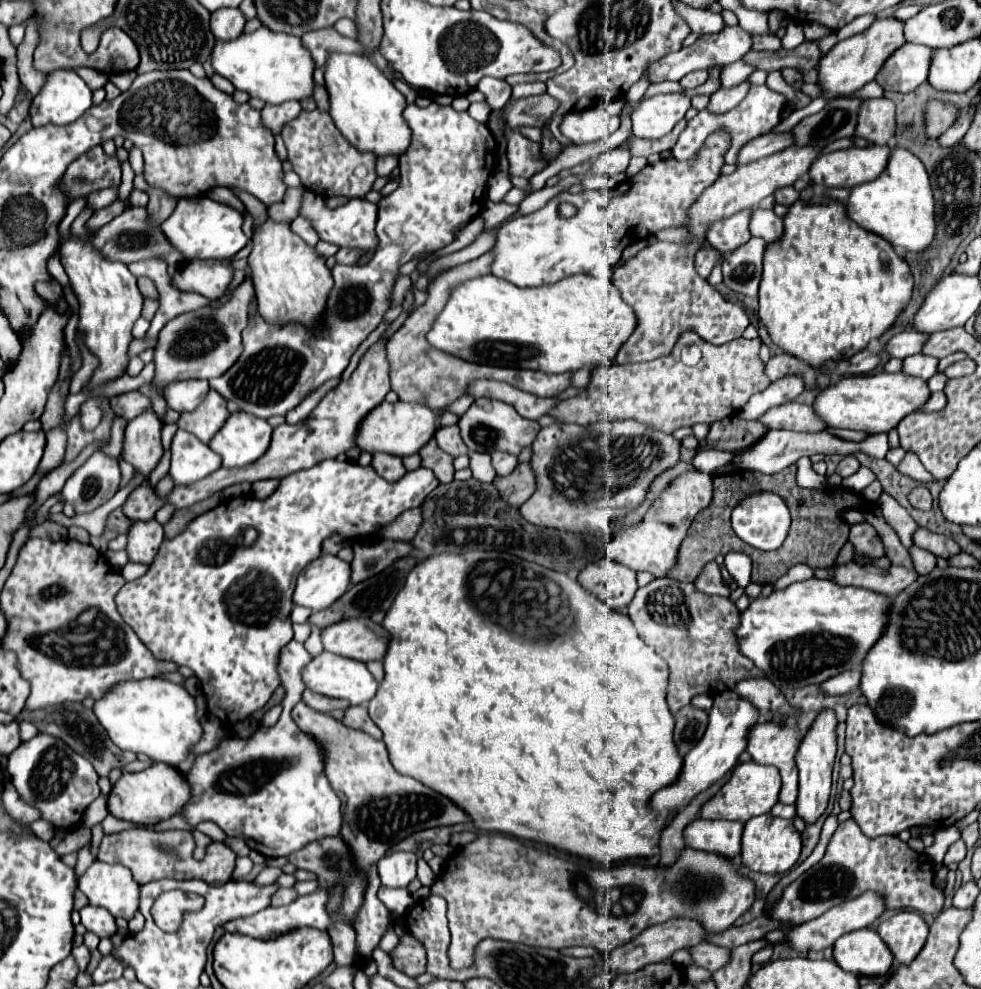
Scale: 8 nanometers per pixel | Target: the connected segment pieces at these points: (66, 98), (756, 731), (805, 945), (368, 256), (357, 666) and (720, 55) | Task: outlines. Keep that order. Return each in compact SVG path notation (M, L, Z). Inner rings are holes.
M55 69L49 71L45 77L45 85L41 91L33 97L31 107L29 107L29 117L33 127L43 127L43 125L67 125L73 123L79 115L83 115L91 105L91 89L85 85L85 81L71 69Z
M763 723L755 725L749 735L747 751L753 761L761 765L775 765L781 771L783 787L779 793L779 801L785 805L793 805L797 801L797 765L795 753L799 749L797 725L783 723Z
M865 891L859 897L839 903L837 907L829 909L825 915L809 921L809 923L801 923L797 925L787 937L789 937L789 945L799 949L799 951L821 951L825 947L831 947L841 935L869 927L871 923L875 923L875 919L879 919L885 913L885 897L877 891Z
M285 171L283 173L283 183L291 189L303 189L303 197L301 197L301 207L299 207L299 215L305 217L307 221L311 221L313 229L317 231L319 239L327 241L327 243L333 243L337 247L353 247L353 249L359 249L363 251L363 257L359 259L357 265L365 265L373 259L375 255L375 249L377 249L377 235L375 235L375 219L377 219L377 205L365 201L365 199L351 199L347 201L345 205L337 207L337 209L329 209L325 205L325 199L321 195L315 195L313 191L307 191L297 173L295 171Z
M323 651L317 657L313 657L301 669L301 677L303 677L303 683L307 689L311 689L319 695L325 695L325 697L347 699L351 705L365 705L377 693L377 681L373 679L373 675L369 673L365 663L347 659L347 657L337 657L329 651Z
M739 25L737 27L725 27L721 35L703 35L699 41L691 47L683 47L681 51L675 51L673 55L667 55L665 59L659 59L653 63L647 71L649 83L661 83L661 81L679 81L683 75L697 71L697 69L711 69L715 65L729 65L739 59L743 59L745 53L751 51L753 39L747 31L743 31Z

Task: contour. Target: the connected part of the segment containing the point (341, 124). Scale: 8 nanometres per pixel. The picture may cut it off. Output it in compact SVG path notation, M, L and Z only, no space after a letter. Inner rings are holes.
M333 53L327 61L327 71L325 71L325 83L327 83L327 93L329 93L329 115L335 123L335 127L341 131L341 135L357 147L361 153L373 153L377 157L387 157L387 155L405 155L409 145L411 145L411 131L409 125L403 117L403 109L407 107L405 97L393 87L393 83L373 65L371 59L361 57L361 55L341 55Z

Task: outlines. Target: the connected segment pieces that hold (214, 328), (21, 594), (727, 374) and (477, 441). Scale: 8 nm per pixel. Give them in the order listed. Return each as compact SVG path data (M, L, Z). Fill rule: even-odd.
M247 277L233 293L231 301L221 309L205 307L199 311L183 313L169 321L159 333L159 345L155 349L155 385L163 393L163 387L181 379L213 379L221 377L243 353L241 333L247 327L247 305L253 297L253 279Z
M29 539L21 547L17 563L1 591L1 609L7 619L5 647L17 653L19 671L31 683L31 695L25 707L37 709L65 701L83 701L85 697L99 699L119 681L159 677L179 669L173 661L155 659L133 629L123 623L113 601L123 585L125 579L119 573L113 573L105 557L91 545L73 539ZM53 587L57 587L57 595L51 593Z
M687 331L667 357L647 363L611 363L595 367L589 385L579 395L557 403L549 415L577 425L589 425L599 419L637 419L641 423L653 423L653 427L665 433L673 433L679 427L691 427L695 423L715 423L725 417L733 417L751 395L771 385L763 373L759 349L759 337L751 341L739 337L733 339L733 343L713 345L693 335L693 331ZM687 345L699 345L703 353L701 361L693 367L685 365L679 357L681 349Z
M477 399L467 413L459 419L459 429L465 445L469 451L477 453L493 453L493 451L505 451L511 455L519 455L525 447L531 447L537 433L539 433L539 423L521 417L511 405L503 401L493 401L493 399Z

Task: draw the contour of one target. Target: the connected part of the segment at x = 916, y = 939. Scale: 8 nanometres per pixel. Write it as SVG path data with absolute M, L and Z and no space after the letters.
M899 911L889 919L881 921L877 927L877 933L893 953L895 961L899 965L905 965L919 955L929 935L929 927L919 913Z

